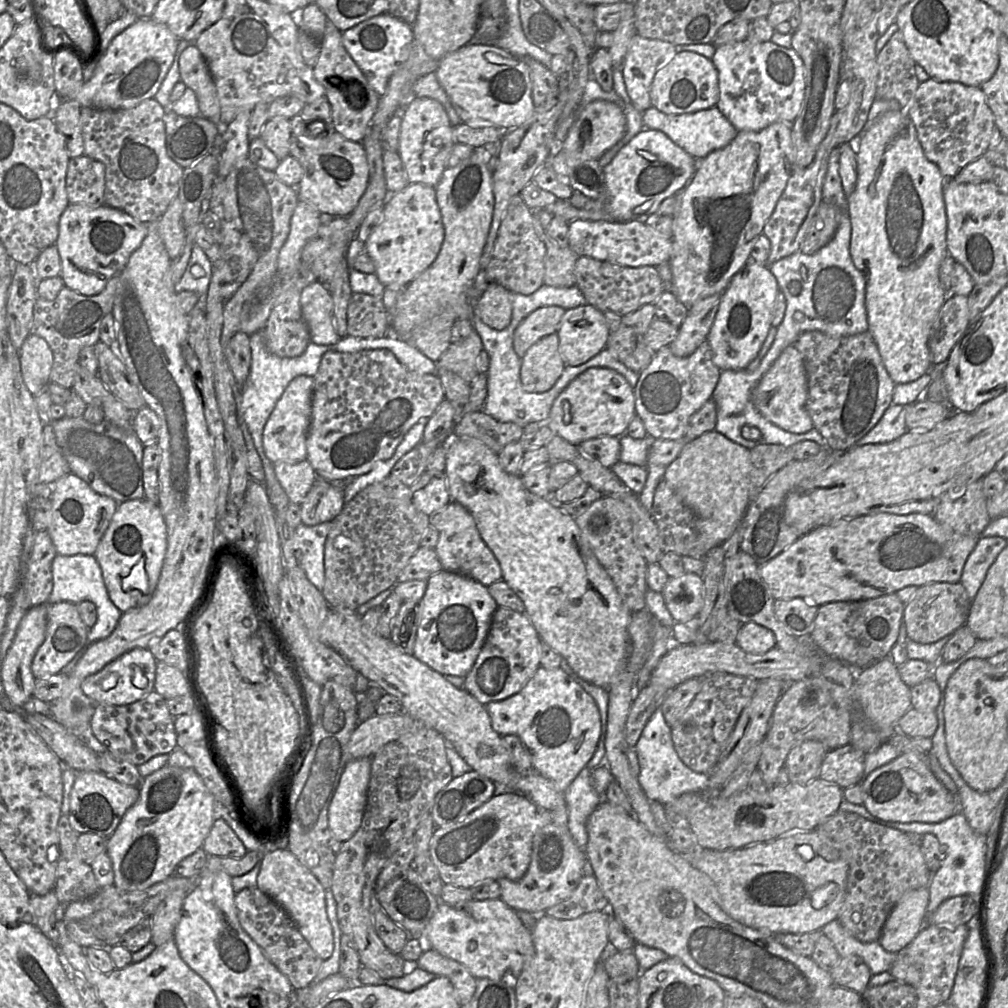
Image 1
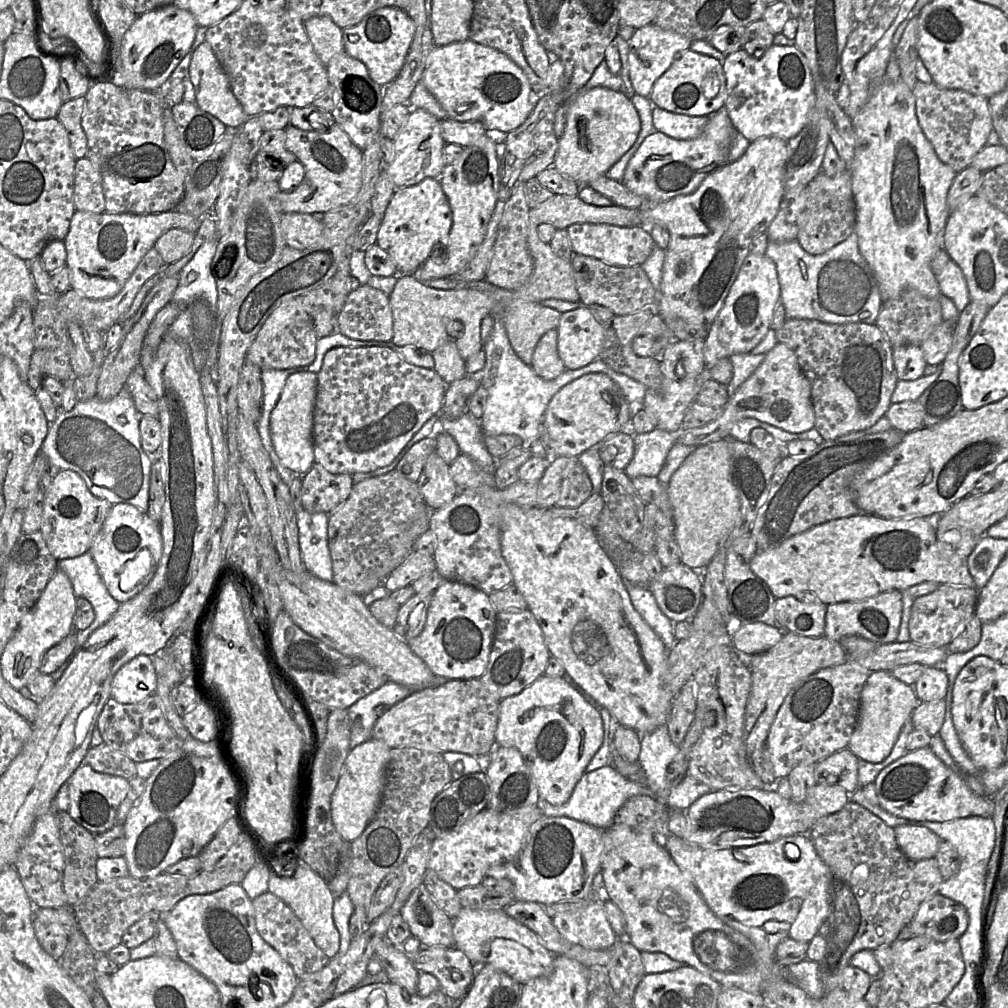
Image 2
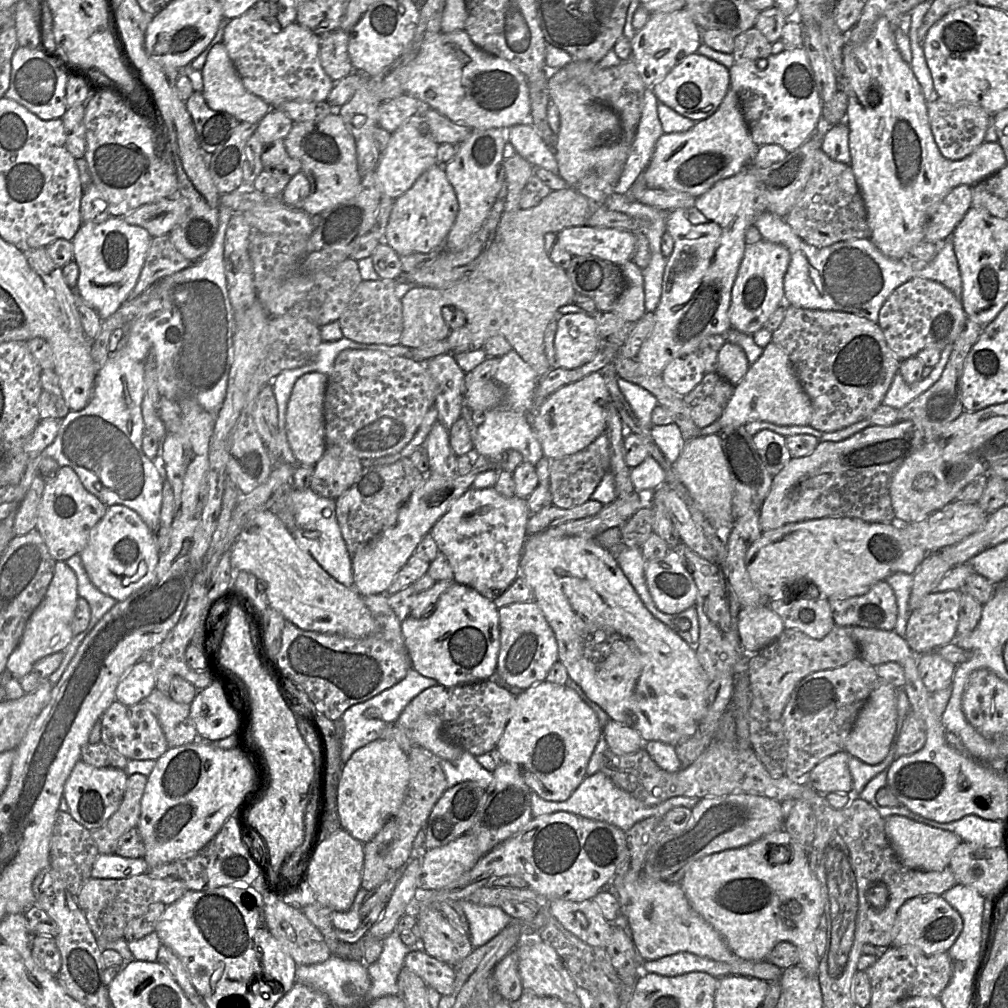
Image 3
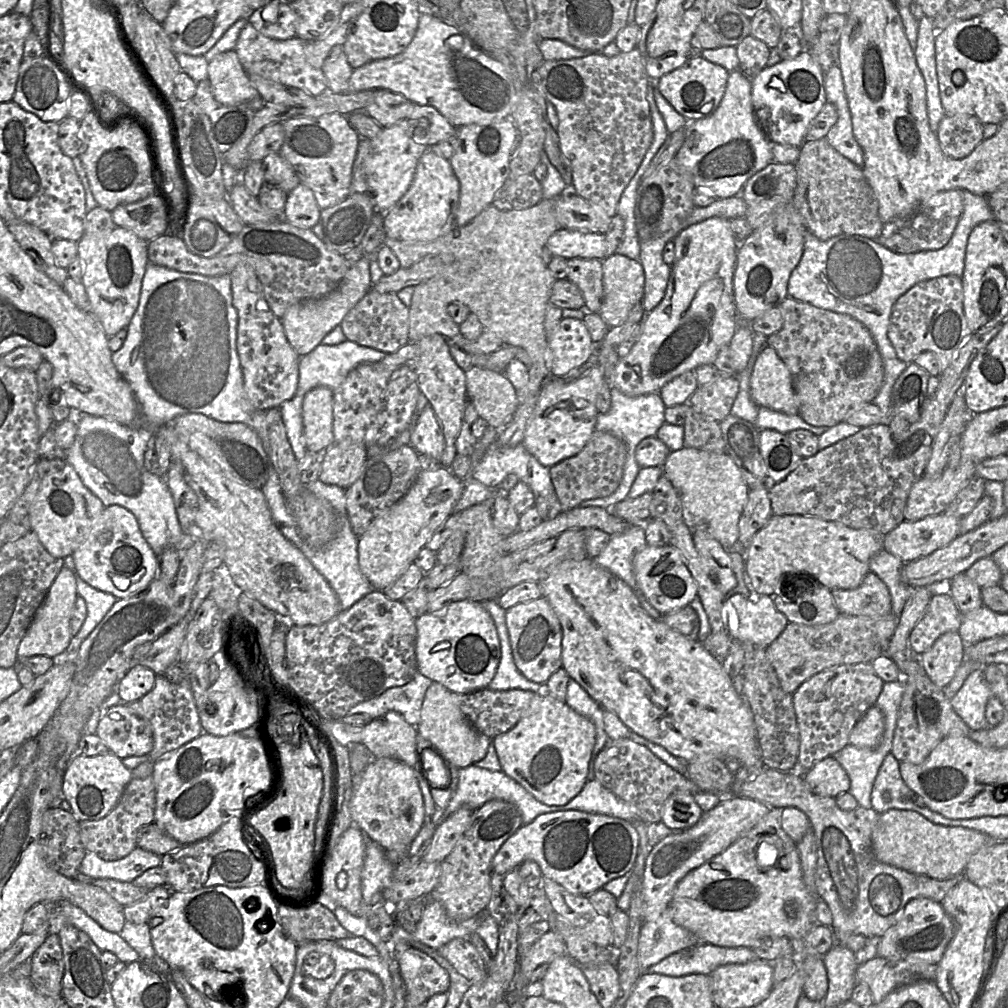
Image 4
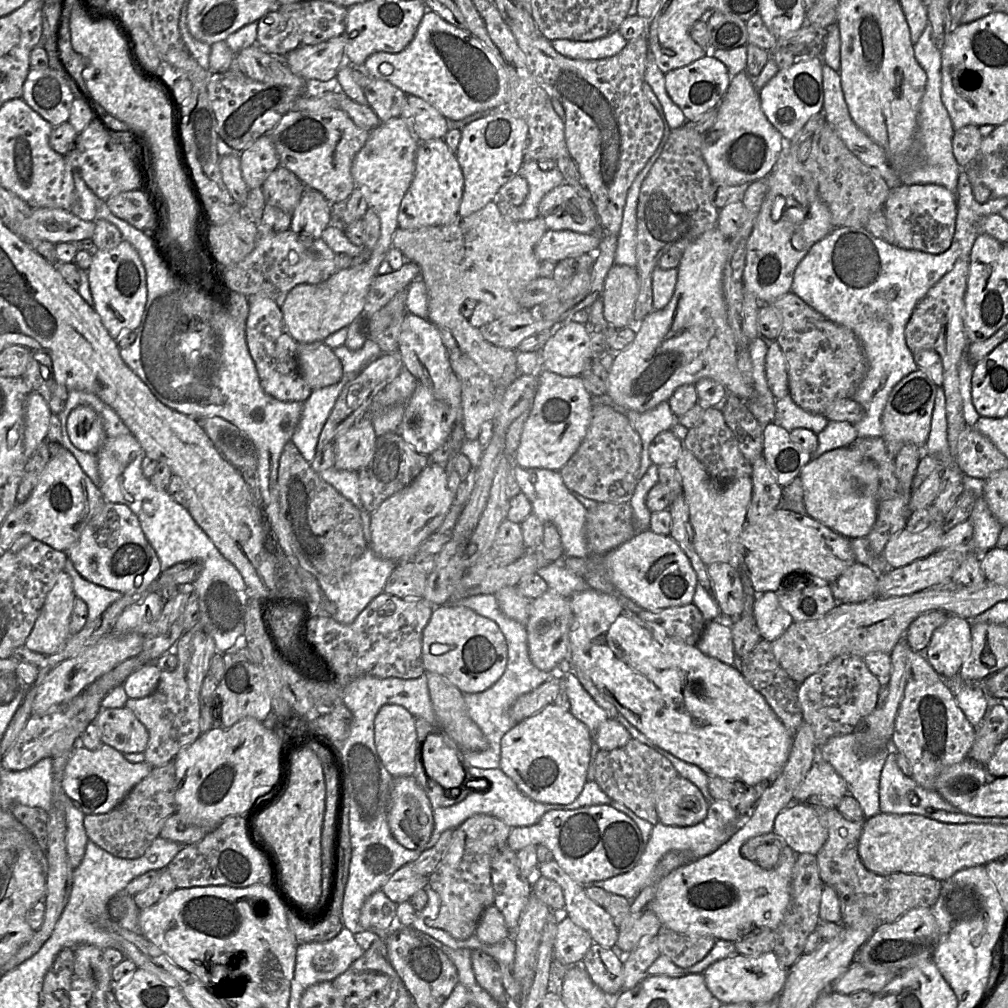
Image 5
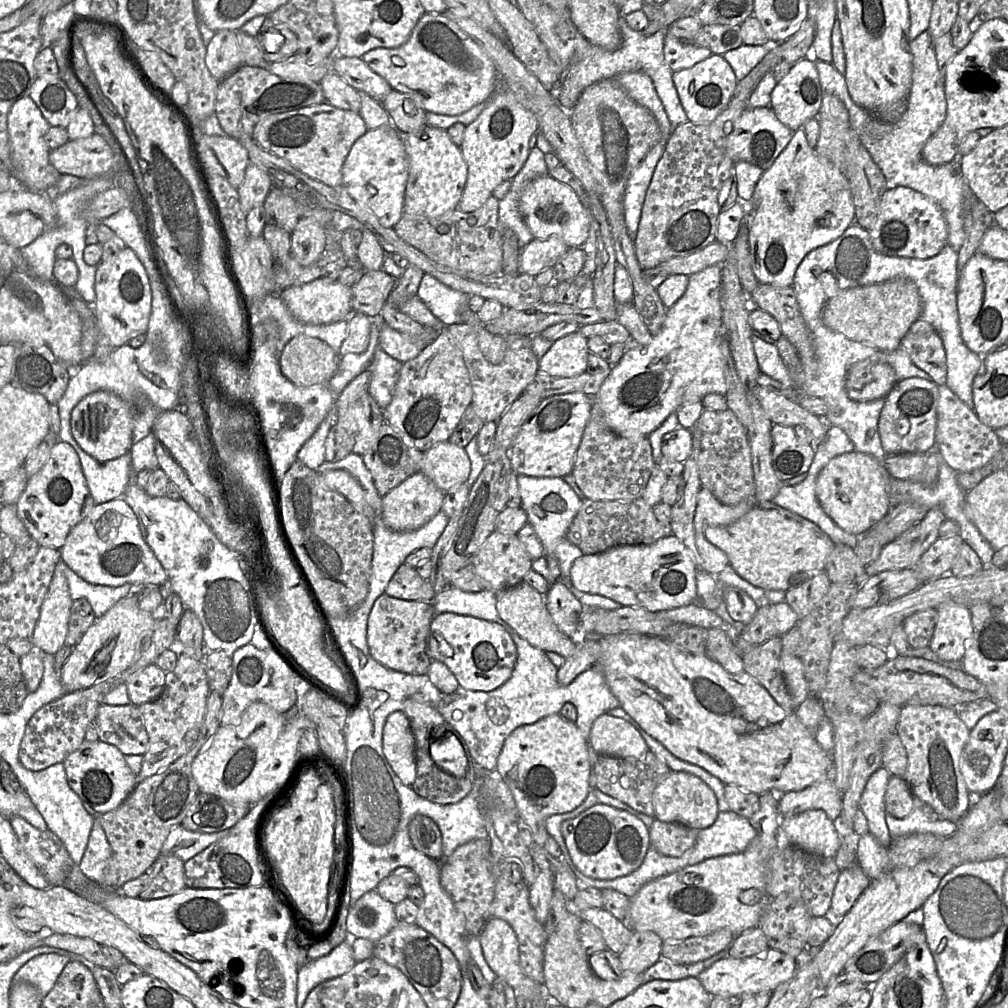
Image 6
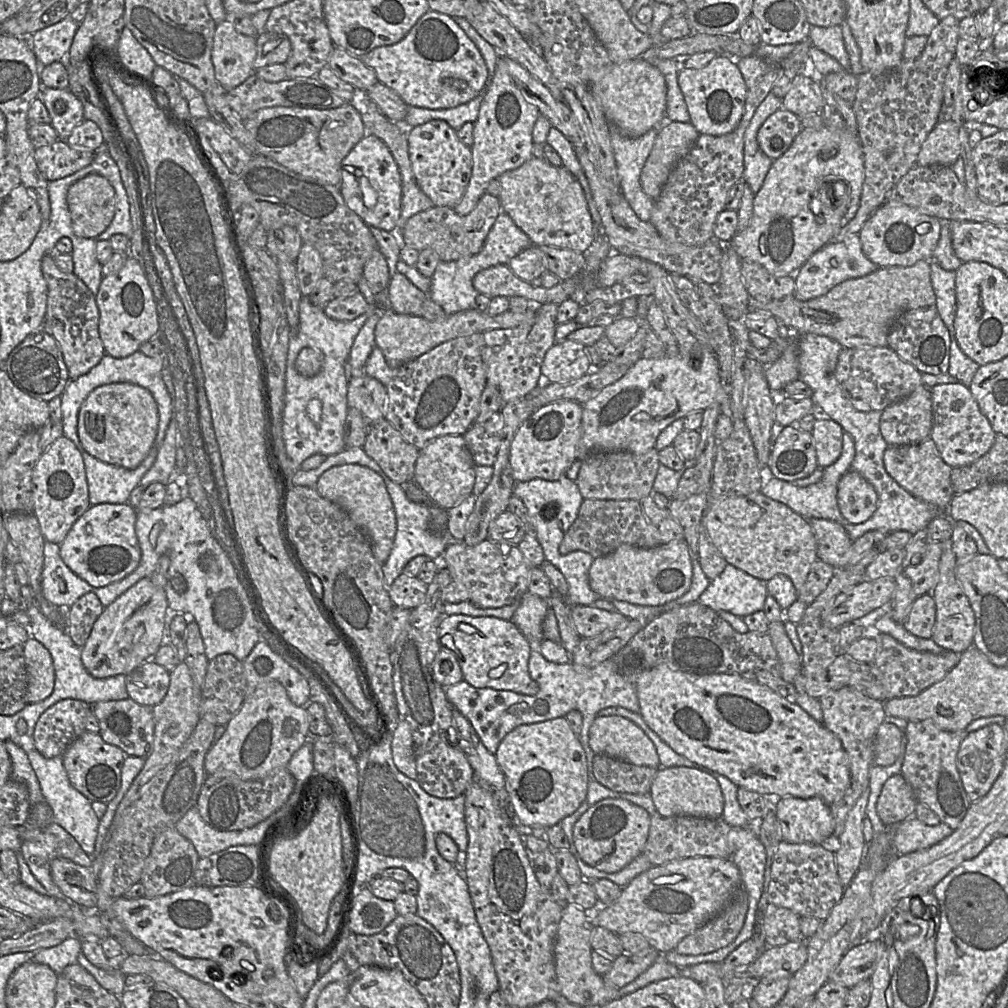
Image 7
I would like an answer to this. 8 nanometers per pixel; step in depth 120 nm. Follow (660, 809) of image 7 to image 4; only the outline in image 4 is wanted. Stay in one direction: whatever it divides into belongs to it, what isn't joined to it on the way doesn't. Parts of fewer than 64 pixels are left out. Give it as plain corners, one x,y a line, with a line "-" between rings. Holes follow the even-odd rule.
679,791
671,794
665,801
661,823
671,830
684,830
695,825
702,814
693,794

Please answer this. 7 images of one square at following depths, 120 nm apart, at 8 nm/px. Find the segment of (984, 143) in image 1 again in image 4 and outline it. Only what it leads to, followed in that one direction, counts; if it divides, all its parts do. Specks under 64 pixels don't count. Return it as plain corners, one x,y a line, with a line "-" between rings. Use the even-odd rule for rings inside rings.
970,114
944,115
936,132
942,151
953,159
966,157
983,140
983,125

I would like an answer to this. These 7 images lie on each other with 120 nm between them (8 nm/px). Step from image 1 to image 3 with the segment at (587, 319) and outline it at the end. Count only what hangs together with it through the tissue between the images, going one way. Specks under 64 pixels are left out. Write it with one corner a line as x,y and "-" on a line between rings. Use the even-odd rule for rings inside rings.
592,314
557,315
554,340
557,367
573,370
591,362
598,352
597,324

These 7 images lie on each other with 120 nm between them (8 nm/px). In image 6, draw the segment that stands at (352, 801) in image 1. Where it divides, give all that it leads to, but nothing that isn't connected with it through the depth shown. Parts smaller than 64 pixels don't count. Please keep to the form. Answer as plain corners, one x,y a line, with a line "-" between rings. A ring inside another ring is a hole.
422,814
415,815
408,829
411,842
417,850
437,861
443,858
442,834
433,819

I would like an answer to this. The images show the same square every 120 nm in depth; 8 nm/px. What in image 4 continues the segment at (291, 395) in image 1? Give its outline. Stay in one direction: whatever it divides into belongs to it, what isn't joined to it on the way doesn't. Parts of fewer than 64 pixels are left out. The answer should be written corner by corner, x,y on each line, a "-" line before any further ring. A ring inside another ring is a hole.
317,386
305,394
302,421
307,451
323,454
334,443
333,391
330,388

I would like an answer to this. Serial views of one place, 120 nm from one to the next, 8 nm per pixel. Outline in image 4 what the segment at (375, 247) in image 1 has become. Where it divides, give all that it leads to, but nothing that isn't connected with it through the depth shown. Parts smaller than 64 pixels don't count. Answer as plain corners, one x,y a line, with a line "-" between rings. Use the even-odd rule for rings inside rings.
429,148
418,162
410,188
394,207
383,213
387,237
406,242
431,242
444,236
455,226
459,191
459,181
449,160

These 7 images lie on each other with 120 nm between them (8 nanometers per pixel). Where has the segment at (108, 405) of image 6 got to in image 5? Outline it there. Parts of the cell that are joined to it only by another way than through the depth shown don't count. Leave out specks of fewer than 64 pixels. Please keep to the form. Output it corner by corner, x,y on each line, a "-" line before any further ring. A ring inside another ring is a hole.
87,406
76,407
67,419
66,427
72,444
87,453
95,454
107,438
101,417

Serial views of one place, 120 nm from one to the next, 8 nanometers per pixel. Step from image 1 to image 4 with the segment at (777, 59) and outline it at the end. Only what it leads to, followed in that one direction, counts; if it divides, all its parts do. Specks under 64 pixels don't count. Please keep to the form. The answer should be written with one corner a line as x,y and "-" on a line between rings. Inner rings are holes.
809,52
792,60
765,67
751,80
752,104
756,121
772,143
801,147
811,121
827,102
824,72

